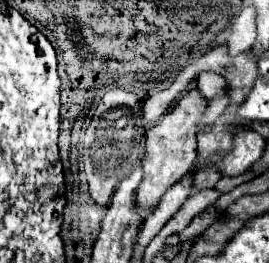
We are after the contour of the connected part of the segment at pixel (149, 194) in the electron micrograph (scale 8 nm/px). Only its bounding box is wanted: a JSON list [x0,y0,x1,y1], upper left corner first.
[133,90,207,222]

